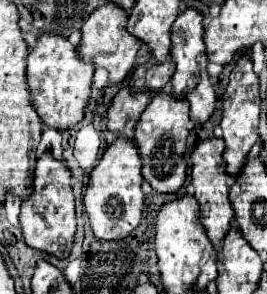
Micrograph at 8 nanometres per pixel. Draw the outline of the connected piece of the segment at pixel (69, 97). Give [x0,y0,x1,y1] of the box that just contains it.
[27,33,95,129]

